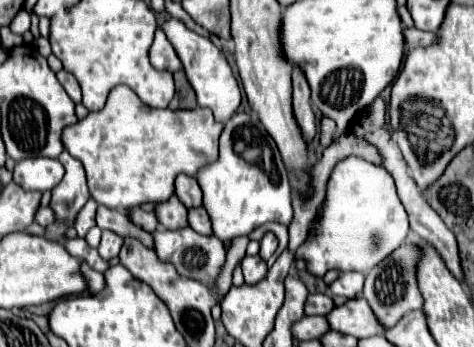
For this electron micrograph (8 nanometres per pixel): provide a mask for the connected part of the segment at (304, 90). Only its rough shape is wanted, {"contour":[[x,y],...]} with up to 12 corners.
{"contour":[[300,65],[294,67],[294,115],[312,141],[316,117],[310,107],[310,85]]}

